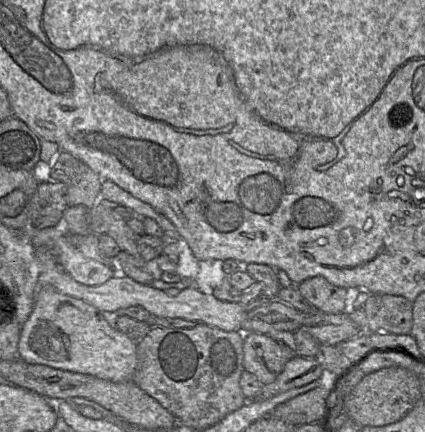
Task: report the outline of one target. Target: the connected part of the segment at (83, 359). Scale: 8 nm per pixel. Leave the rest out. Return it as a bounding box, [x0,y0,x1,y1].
[19,285,137,382]

